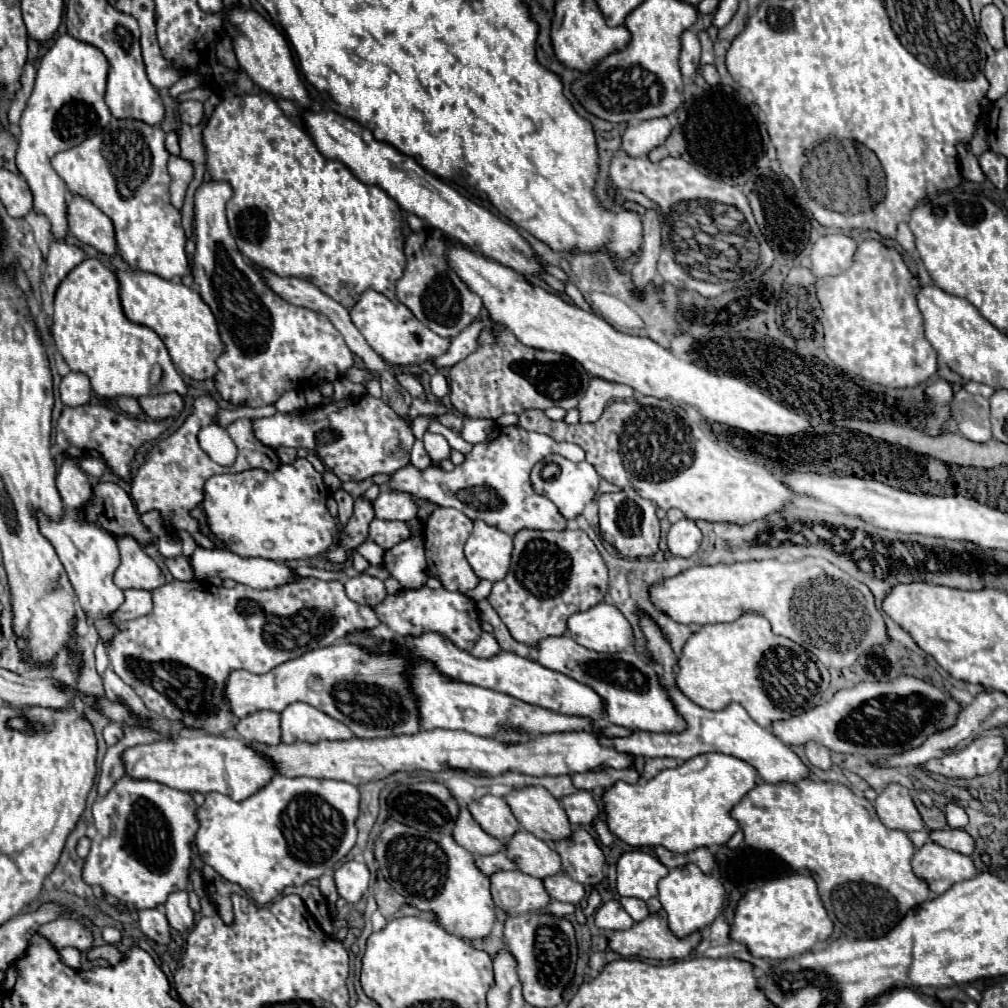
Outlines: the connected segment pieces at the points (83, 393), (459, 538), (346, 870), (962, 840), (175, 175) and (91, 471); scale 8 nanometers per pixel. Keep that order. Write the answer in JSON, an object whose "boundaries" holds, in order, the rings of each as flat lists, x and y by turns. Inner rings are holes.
{"boundaries":[[[67,373,61,381,61,401,69,407,79,407,89,403,91,397,91,385,89,385,89,377,85,373]],[[439,507,431,513,431,517,425,521,425,553,427,553,427,571,431,577,437,577,441,585,447,591,461,591,467,593,475,589,479,583,479,577,473,573,471,565,467,563,463,555,465,539,469,537,469,531,473,531,473,521,463,515,457,509]],[[347,861,343,863,337,871,335,871,335,885,337,885,337,893,349,901,349,903,357,903,369,885,369,869,365,863,359,861]],[[943,829,943,831,929,831,929,841,937,843,945,849,971,855,975,851,975,841,967,831,961,829]],[[169,157,169,173,171,173,171,203,175,209,181,209,187,185,193,179,193,165,181,157]],[[85,457,85,459,81,459,81,469,83,469,87,475,91,475,91,477,99,479,99,477,103,475,103,471,105,471,105,463,103,463,101,459]]]}

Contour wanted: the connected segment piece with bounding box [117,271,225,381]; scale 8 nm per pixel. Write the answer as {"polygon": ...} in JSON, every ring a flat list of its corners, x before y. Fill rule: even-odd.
{"polygon":[[117,271,117,279,121,283,121,303,125,315,133,323,151,327,161,337,175,369,195,381,213,379,219,371,215,361,221,357,225,345,219,335,217,319,201,295,183,283,167,281,143,271]]}

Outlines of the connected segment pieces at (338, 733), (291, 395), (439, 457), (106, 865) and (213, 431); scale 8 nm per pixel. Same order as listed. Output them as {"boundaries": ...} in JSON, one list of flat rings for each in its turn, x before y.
{"boundaries":[[[291,703,281,713,281,741,317,743,323,739,351,739,353,733,343,723,307,703]],[[287,391,273,403,273,407,277,411,283,411,283,413,295,413,295,411,303,411,307,407,307,401,305,401,303,393]],[[427,431,425,437,423,437,423,443,425,443,425,451,429,453,433,465,439,465,443,459,449,459,451,447,449,447,449,443,447,443,447,439,443,435]],[[127,775,105,795,93,803,93,819,97,837,91,843,91,851,85,857,83,881,87,885,99,885,103,895,115,897,117,905,133,909,153,909,167,901,169,893,187,889,191,867,191,841,195,839,197,805,189,793,165,787,155,781,133,781]],[[211,423,207,427,203,427,197,435,199,439,199,445,201,449,215,461,222,466,230,466,234,463,236,455,234,454,234,444,229,439,229,433,217,425,217,423]]]}

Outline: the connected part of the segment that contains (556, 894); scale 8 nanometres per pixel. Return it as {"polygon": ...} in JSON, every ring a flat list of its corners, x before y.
{"polygon":[[557,873,543,879,545,891,549,897,563,901,563,903,579,903,585,897,585,889,581,883,569,879,565,873]]}

